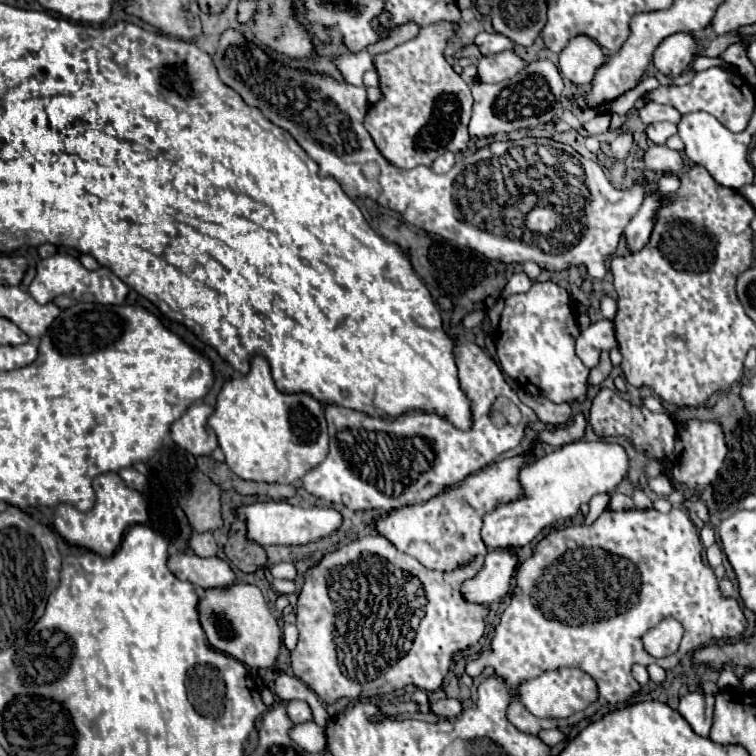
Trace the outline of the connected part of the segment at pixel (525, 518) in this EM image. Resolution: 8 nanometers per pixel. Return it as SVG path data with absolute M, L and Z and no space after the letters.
M574 441L560 449L546 453L524 465L518 473L518 483L524 497L508 503L496 503L492 511L482 517L480 537L488 549L518 549L528 545L544 527L560 519L574 517L582 503L594 495L612 493L624 479L628 469L628 455L622 445L612 441Z

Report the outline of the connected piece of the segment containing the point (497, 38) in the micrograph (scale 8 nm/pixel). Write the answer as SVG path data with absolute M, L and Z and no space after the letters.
M482 31L474 37L474 44L482 55L494 55L494 53L500 53L500 51L506 51L506 49L514 49L514 43L500 35L500 33L488 33Z

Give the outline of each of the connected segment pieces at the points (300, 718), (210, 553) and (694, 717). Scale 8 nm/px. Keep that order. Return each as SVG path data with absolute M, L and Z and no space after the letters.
M290 701L286 703L286 711L288 711L288 717L292 723L306 723L306 721L312 721L312 711L308 707L308 703L302 703L302 701Z
M194 533L190 539L190 549L198 557L214 557L218 551L216 539L212 537L212 533Z
M688 693L680 699L678 713L690 723L696 735L708 737L712 727L712 711L714 711L714 695L706 693Z

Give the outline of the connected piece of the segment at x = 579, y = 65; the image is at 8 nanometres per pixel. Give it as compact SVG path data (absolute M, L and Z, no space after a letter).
M578 35L560 53L558 67L562 77L570 79L572 83L588 85L604 63L606 63L606 55L602 53L600 45L594 43L590 37Z

